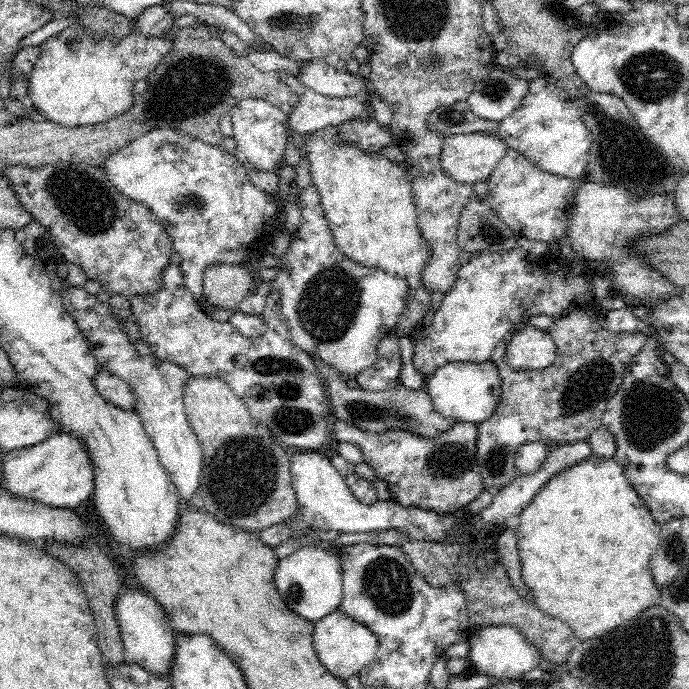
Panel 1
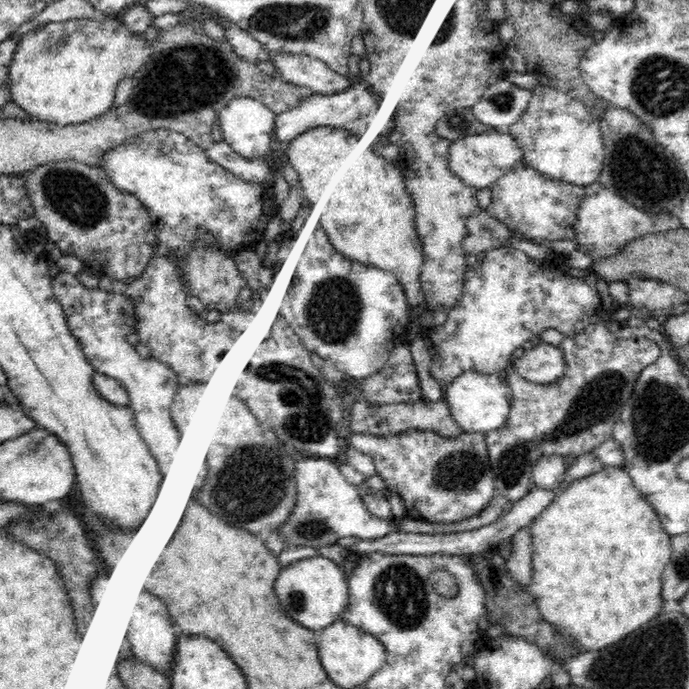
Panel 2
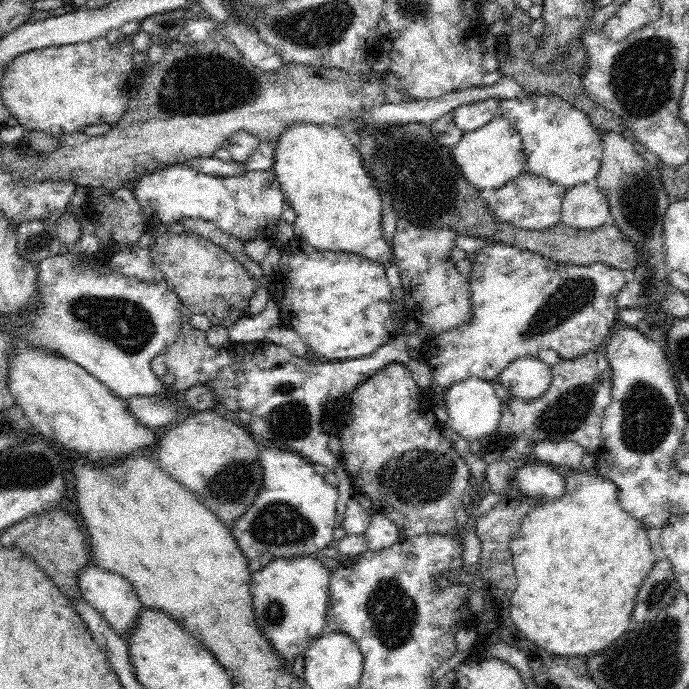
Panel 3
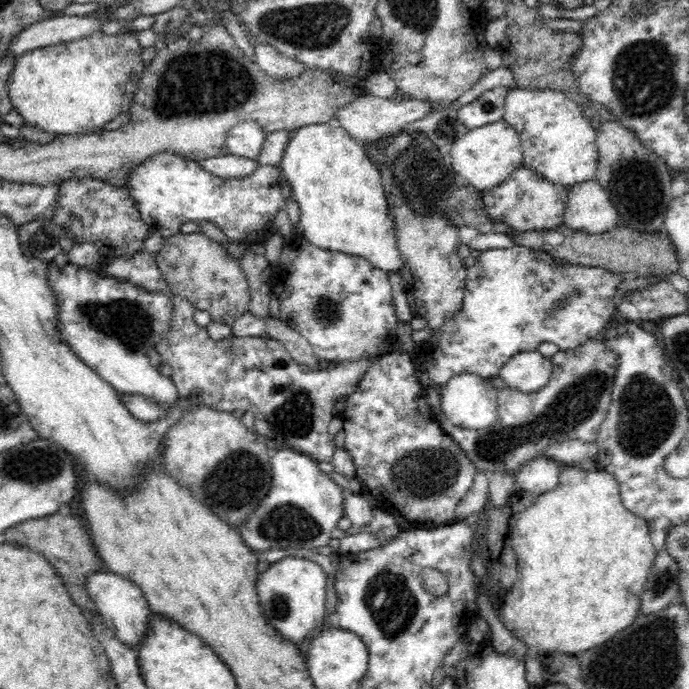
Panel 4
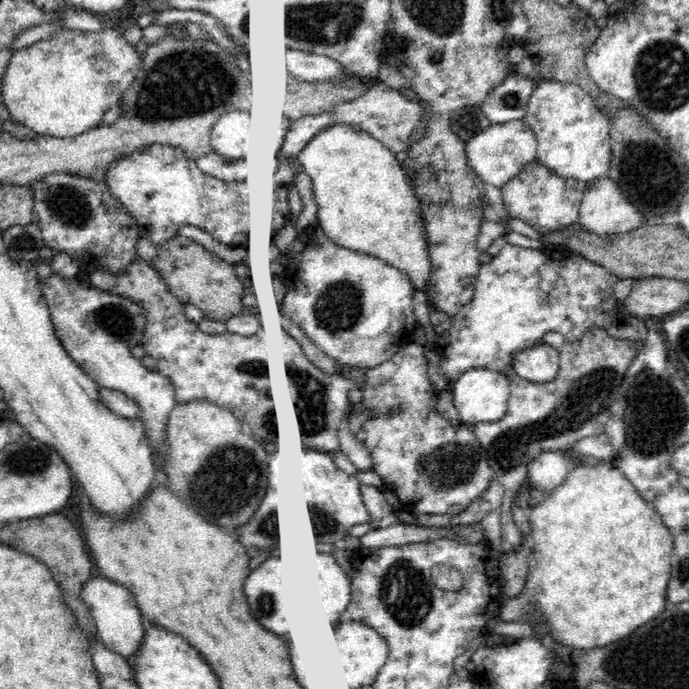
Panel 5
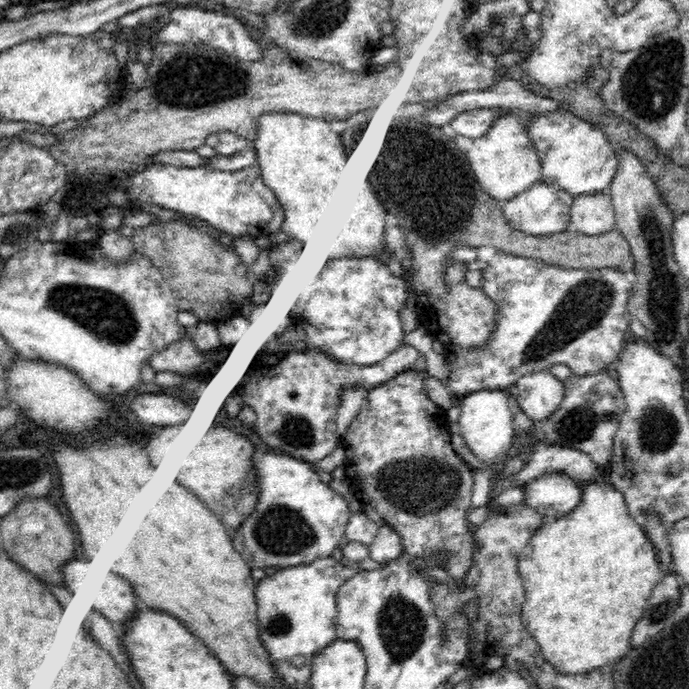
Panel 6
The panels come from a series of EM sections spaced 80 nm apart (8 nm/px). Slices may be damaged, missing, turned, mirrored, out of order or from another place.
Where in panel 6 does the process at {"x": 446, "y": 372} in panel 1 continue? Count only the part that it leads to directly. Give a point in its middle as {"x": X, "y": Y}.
{"x": 485, "y": 420}

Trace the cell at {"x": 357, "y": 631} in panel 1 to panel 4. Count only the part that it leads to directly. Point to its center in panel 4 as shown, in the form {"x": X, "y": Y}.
{"x": 337, "y": 660}

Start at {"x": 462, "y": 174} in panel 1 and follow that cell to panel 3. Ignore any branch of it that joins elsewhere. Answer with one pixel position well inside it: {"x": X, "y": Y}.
{"x": 489, "y": 158}

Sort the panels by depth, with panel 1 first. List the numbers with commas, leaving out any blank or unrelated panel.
1, 2, 5, 4, 3, 6

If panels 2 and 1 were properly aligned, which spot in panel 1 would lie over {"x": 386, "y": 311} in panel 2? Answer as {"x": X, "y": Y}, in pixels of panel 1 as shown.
{"x": 381, "y": 308}

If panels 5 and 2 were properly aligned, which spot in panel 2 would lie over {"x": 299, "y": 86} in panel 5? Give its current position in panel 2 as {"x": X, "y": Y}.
{"x": 277, "y": 85}

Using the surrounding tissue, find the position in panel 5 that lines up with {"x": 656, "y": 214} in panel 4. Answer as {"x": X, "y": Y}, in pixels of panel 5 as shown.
{"x": 667, "y": 213}

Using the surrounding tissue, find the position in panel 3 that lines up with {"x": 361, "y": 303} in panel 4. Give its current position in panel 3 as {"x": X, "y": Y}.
{"x": 361, "y": 303}

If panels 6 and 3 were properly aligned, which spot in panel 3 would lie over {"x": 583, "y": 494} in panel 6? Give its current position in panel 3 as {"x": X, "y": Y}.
{"x": 572, "y": 487}

